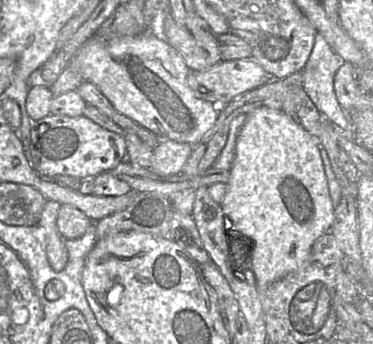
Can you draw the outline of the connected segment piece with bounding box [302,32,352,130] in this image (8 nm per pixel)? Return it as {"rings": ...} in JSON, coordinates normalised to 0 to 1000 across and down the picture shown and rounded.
{"rings":[[[850,93],[831,166],[810,201],[810,253],[871,346],[917,378],[936,378],[944,375],[944,355],[909,302],[895,262],[898,215],[922,180],[925,174],[885,140],[866,102]]]}

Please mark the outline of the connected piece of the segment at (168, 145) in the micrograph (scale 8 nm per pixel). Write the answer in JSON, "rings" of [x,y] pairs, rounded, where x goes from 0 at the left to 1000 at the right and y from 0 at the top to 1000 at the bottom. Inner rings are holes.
{"rings":[[[432,407],[410,433],[399,491],[418,509],[453,517],[483,509],[517,427],[466,407]]]}

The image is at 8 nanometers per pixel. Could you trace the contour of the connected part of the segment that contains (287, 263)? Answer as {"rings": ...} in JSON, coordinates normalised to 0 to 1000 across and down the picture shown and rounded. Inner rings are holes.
{"rings":[[[697,311],[662,331],[635,398],[614,503],[592,590],[603,663],[635,712],[635,730],[649,738],[651,779],[678,791],[686,837],[713,834],[799,785],[826,753],[842,703],[887,669],[898,602],[882,564],[855,404],[831,392],[759,320]]]}

